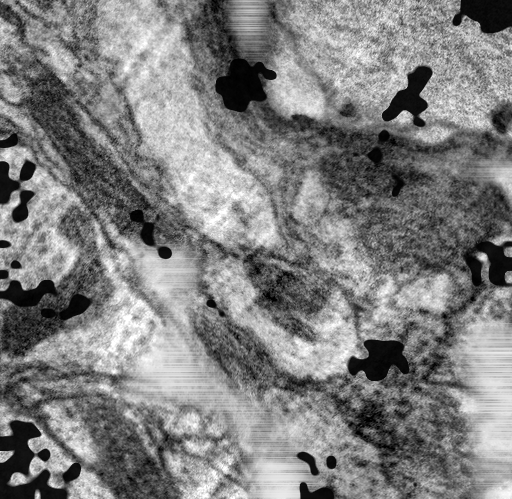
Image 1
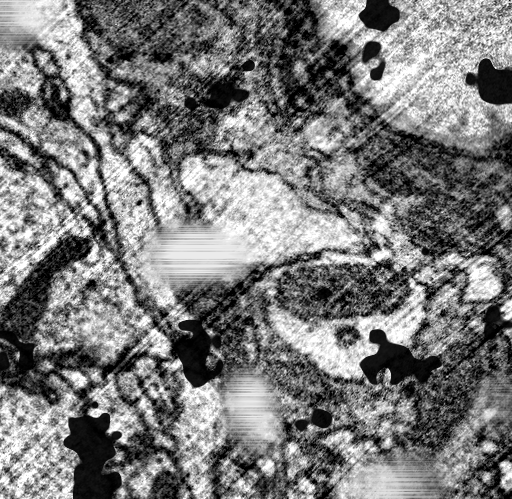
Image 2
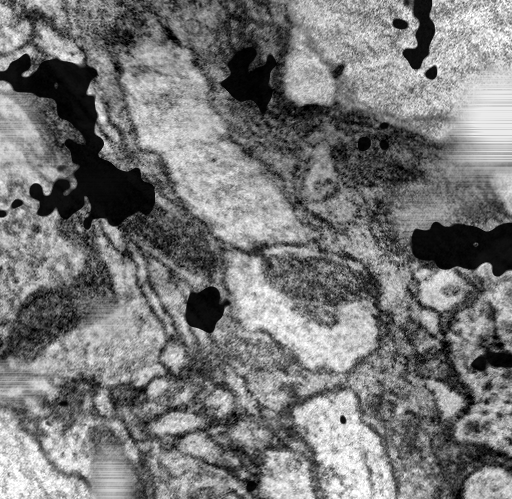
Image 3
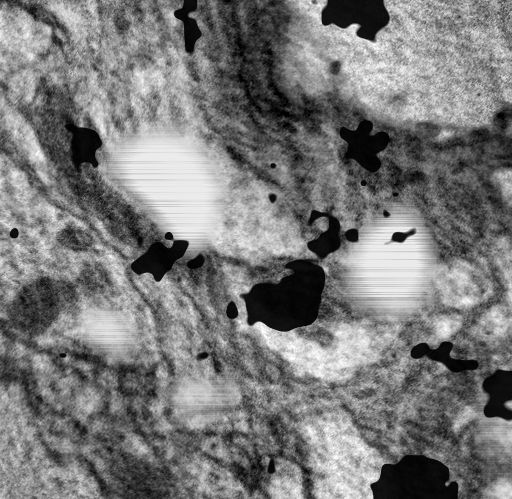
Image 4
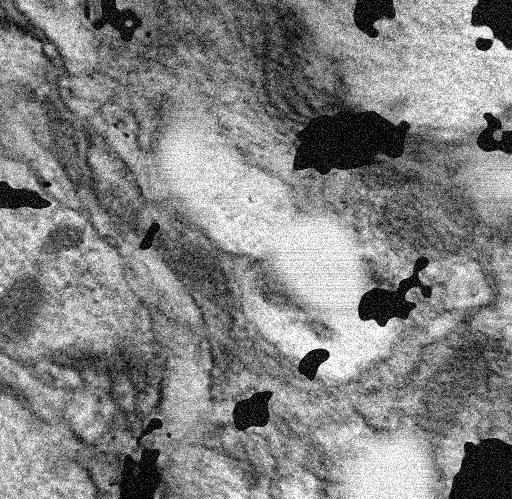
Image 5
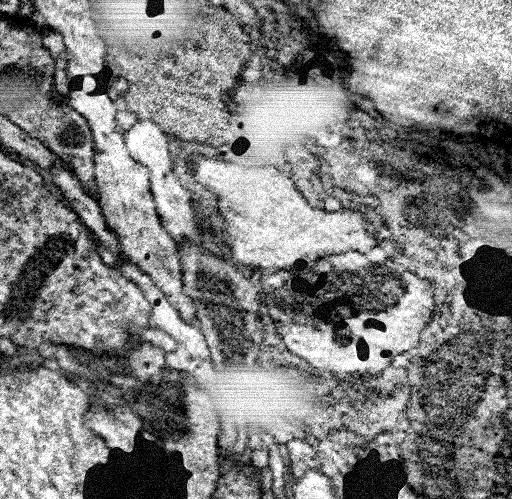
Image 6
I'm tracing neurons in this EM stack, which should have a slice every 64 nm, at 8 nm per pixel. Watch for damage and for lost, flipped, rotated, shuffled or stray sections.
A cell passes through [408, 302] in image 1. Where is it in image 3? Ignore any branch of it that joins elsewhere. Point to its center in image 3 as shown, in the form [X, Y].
[440, 289]

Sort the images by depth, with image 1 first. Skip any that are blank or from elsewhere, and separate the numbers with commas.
1, 3, 4, 5, 2, 6

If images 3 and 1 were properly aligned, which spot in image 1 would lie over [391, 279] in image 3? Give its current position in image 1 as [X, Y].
[386, 290]

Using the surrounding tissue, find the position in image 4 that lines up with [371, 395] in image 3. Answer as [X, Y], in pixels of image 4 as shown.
[362, 405]

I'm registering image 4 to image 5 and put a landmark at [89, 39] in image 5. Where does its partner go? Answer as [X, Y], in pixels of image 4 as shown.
[93, 27]

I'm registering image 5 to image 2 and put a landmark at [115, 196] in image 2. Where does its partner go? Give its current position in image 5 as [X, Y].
[103, 187]

